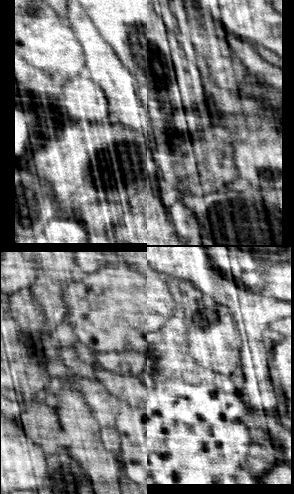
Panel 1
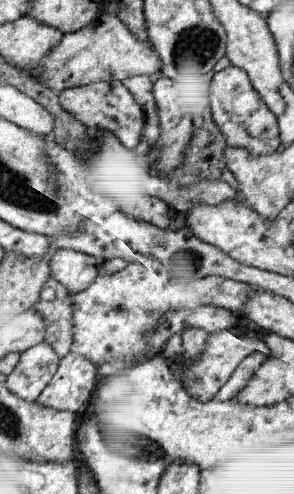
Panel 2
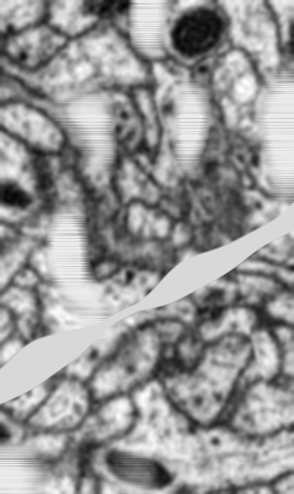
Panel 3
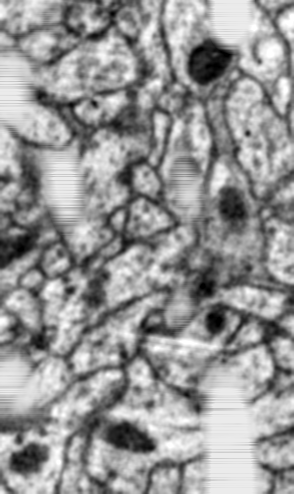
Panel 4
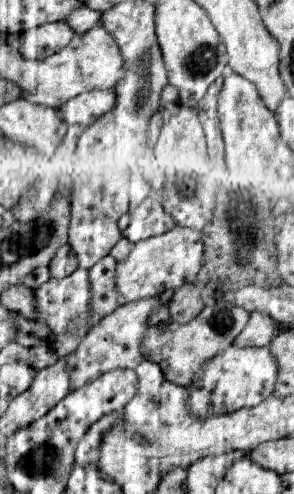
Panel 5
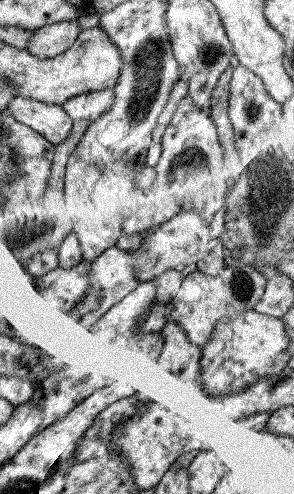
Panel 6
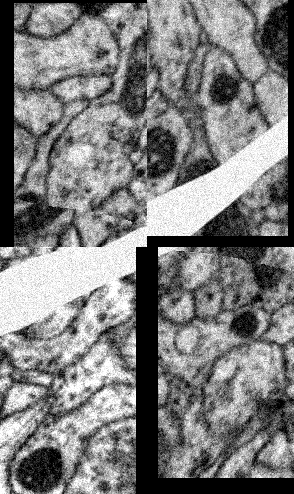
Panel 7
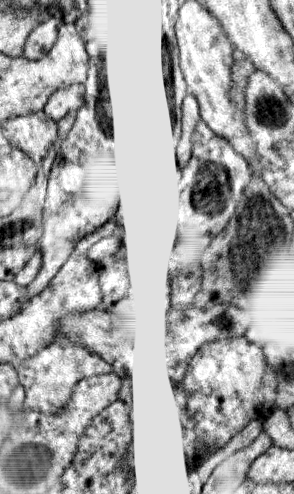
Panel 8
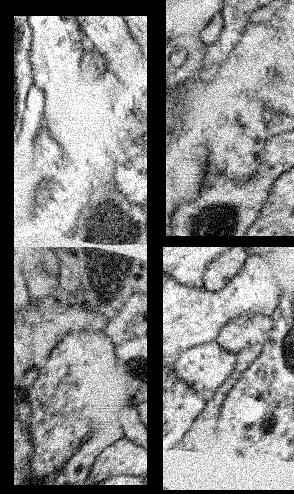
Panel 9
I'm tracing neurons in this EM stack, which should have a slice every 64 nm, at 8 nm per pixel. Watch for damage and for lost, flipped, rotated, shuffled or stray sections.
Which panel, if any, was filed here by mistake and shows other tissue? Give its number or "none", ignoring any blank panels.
1

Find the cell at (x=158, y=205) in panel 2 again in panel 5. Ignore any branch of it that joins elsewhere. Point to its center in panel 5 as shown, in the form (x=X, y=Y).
(x=150, y=221)

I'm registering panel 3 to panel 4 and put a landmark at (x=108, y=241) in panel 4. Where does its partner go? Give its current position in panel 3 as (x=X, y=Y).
(x=110, y=256)

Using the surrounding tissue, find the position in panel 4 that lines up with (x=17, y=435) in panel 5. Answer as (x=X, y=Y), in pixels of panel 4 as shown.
(x=9, y=435)

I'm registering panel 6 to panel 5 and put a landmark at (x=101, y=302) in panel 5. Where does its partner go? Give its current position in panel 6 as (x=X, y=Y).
(x=107, y=293)

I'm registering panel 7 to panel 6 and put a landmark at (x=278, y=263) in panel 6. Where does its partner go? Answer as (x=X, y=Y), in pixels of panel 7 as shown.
(x=284, y=298)

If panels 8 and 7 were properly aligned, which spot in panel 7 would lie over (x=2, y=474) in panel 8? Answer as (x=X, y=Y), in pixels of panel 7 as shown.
(x=17, y=479)

